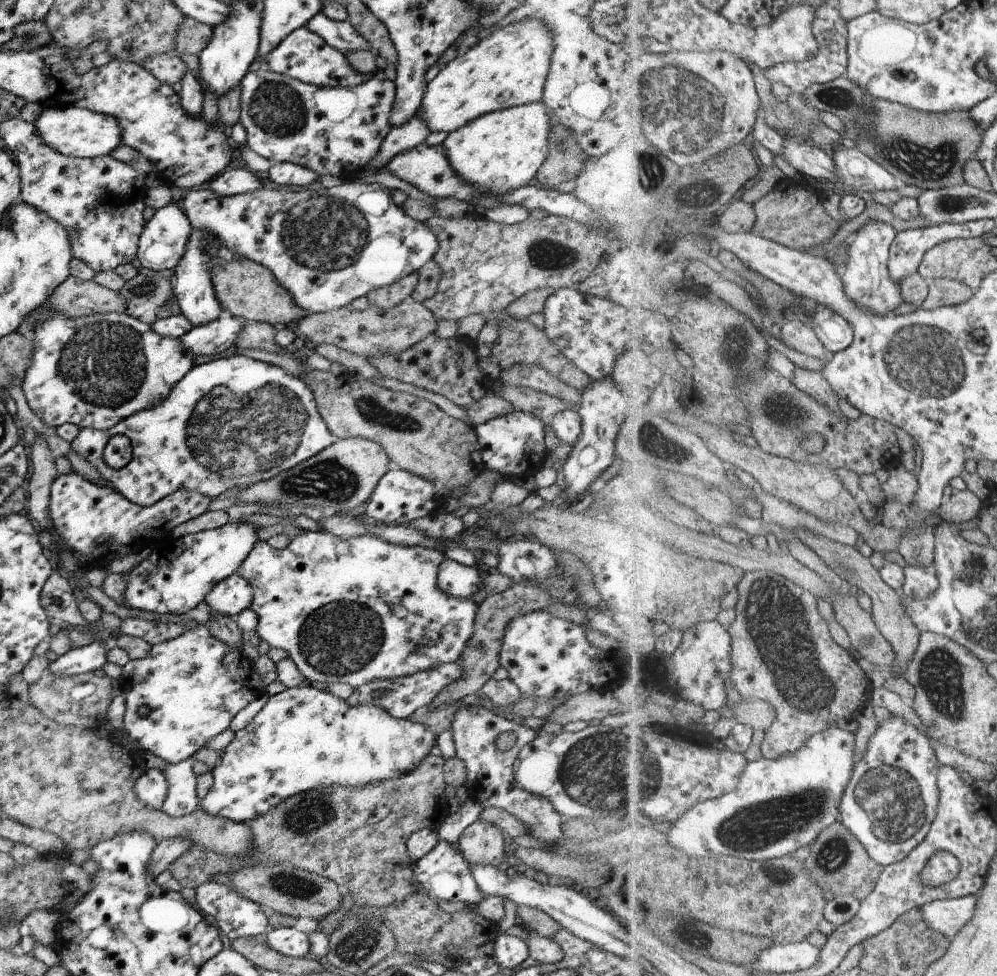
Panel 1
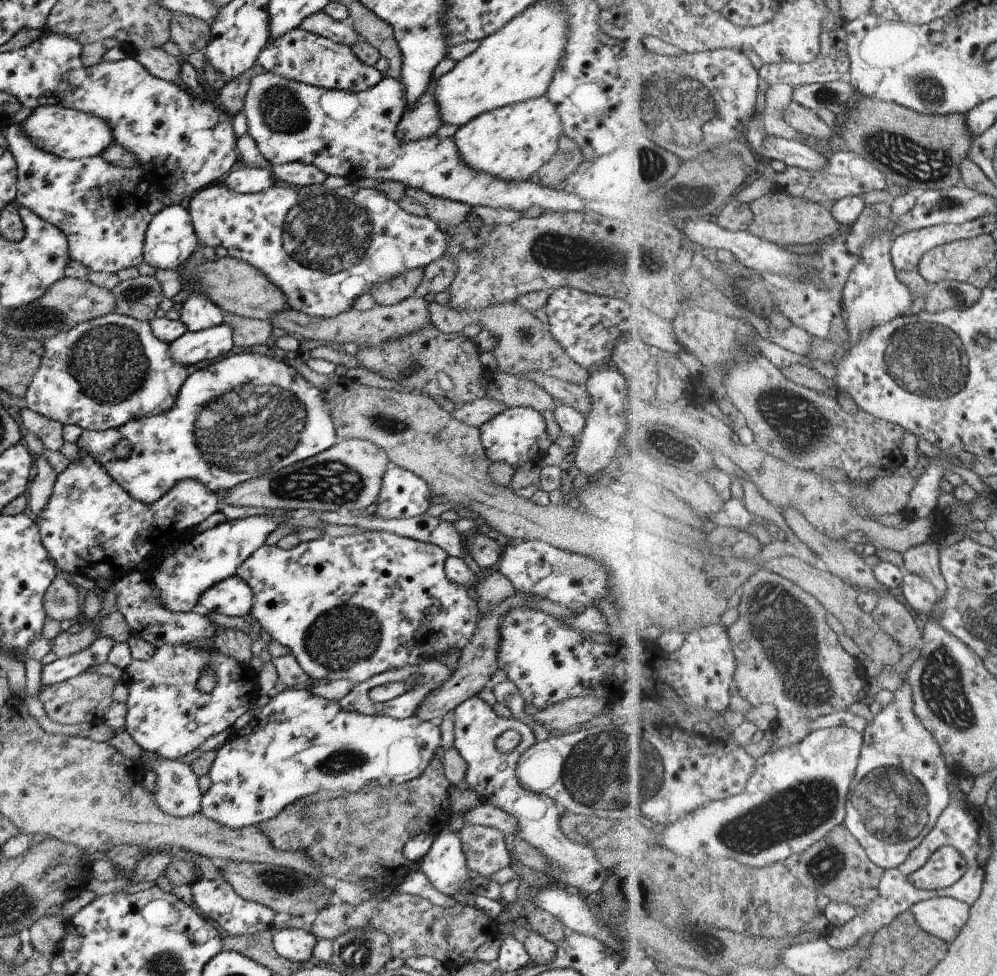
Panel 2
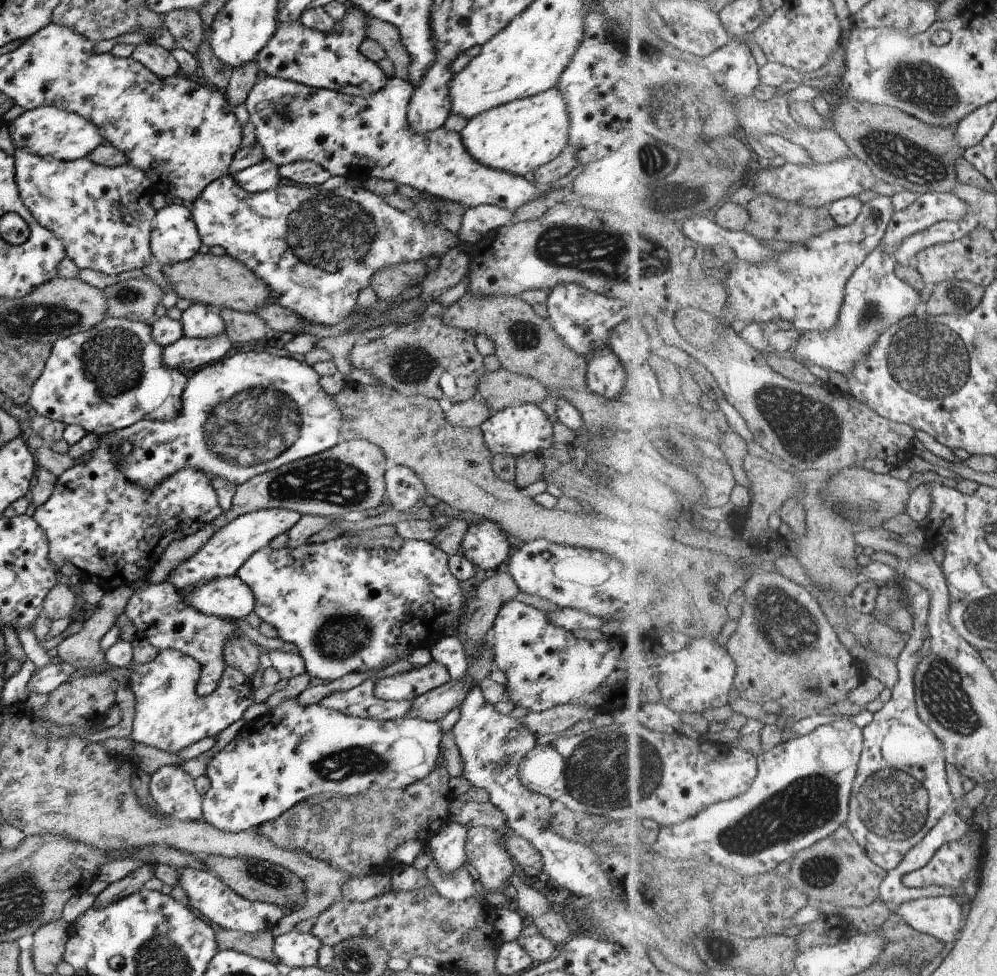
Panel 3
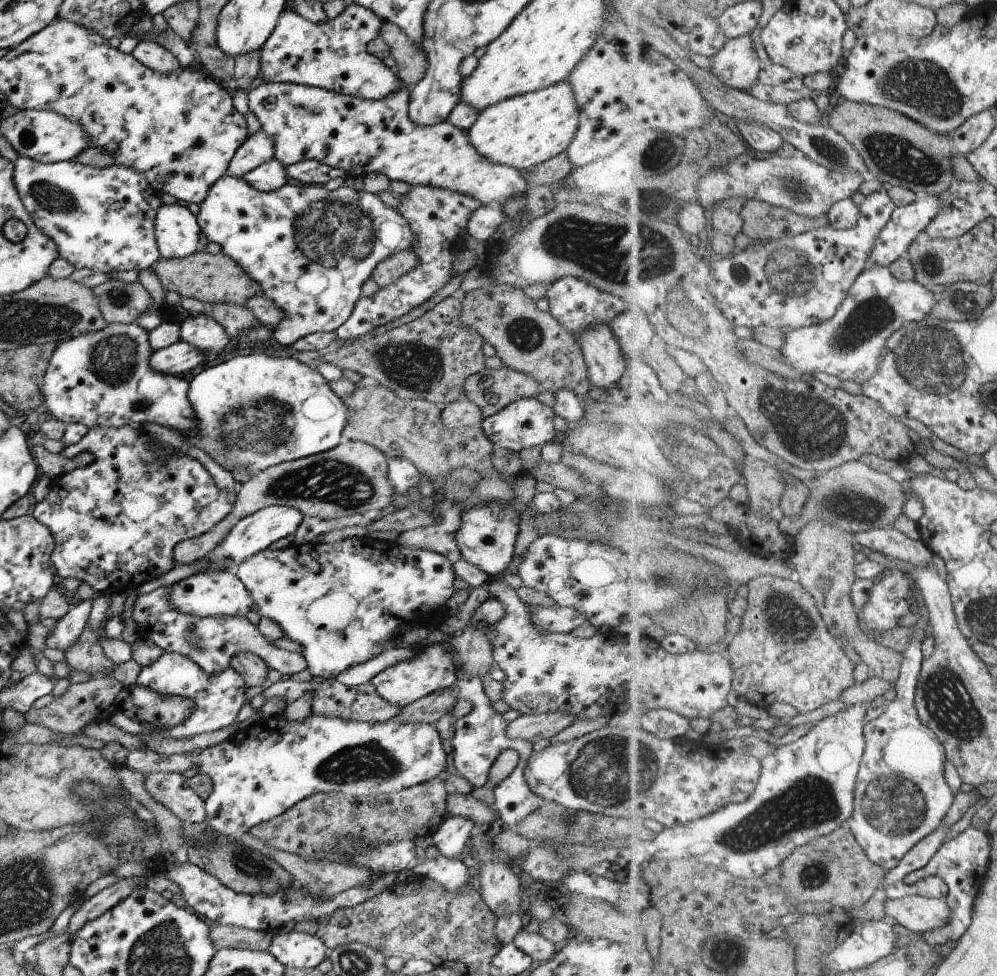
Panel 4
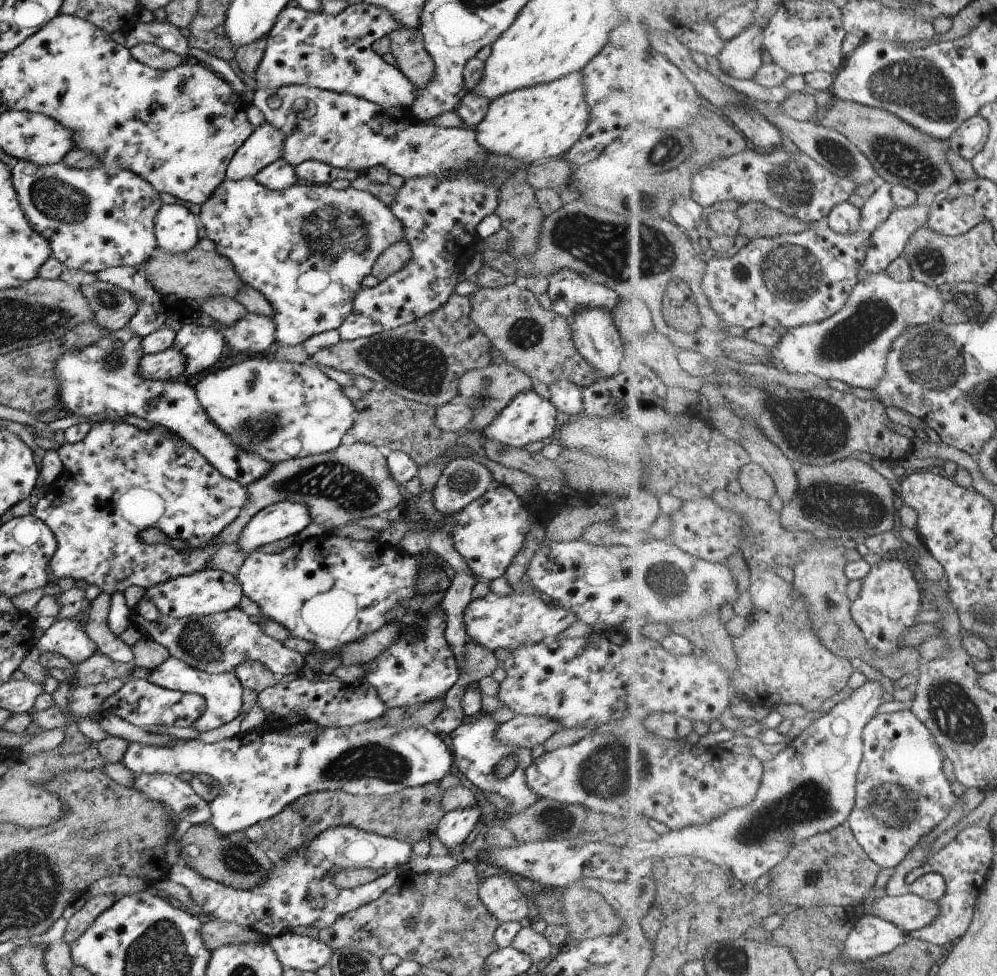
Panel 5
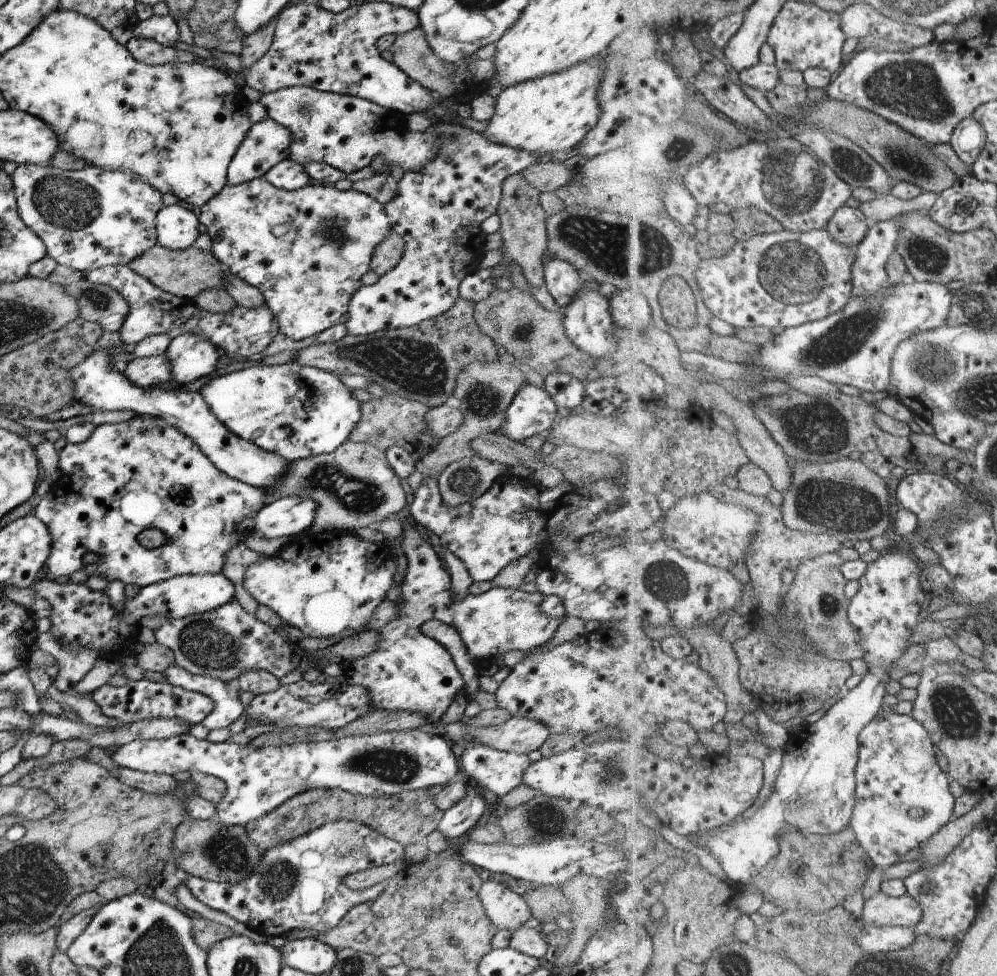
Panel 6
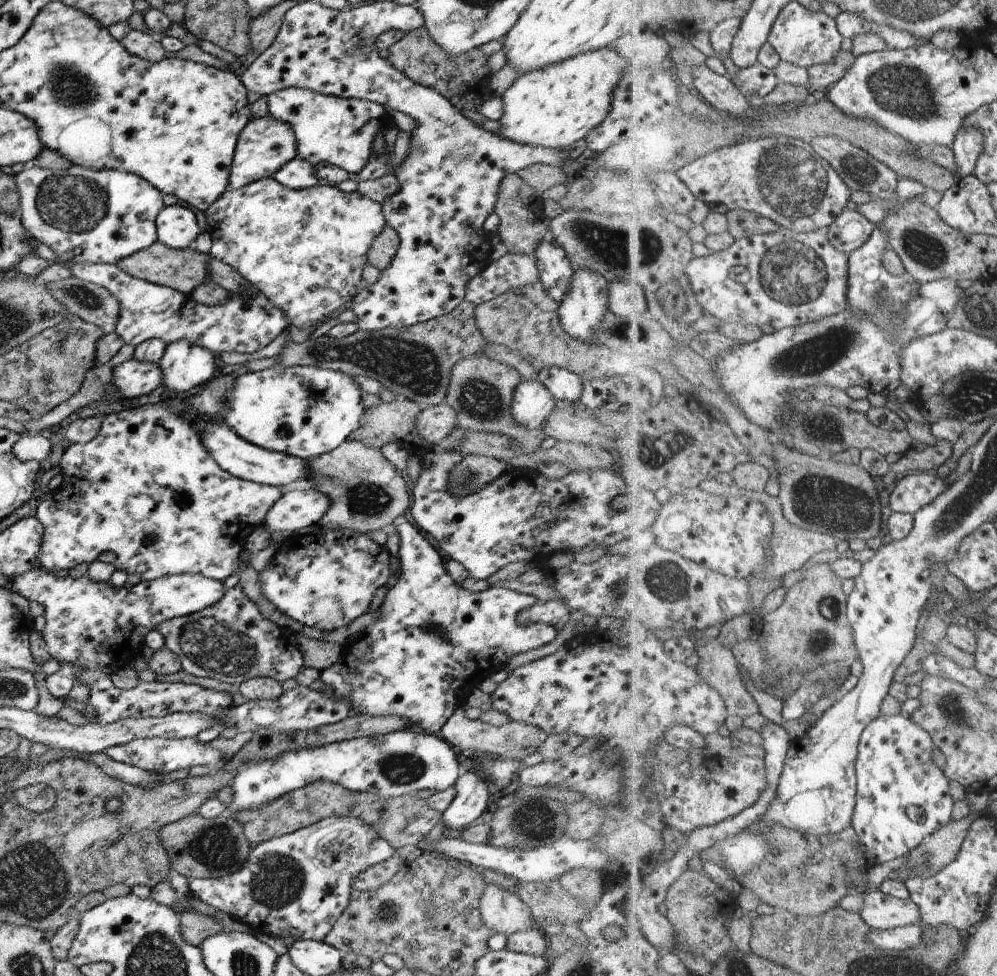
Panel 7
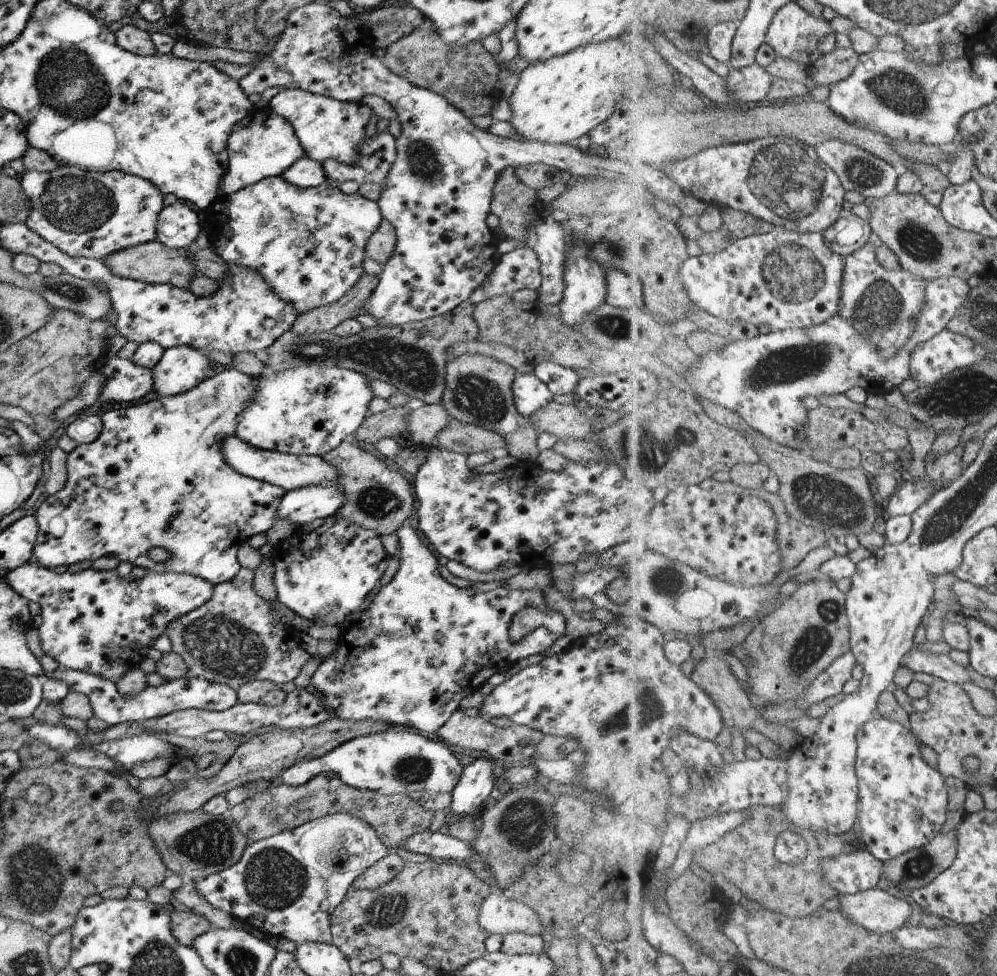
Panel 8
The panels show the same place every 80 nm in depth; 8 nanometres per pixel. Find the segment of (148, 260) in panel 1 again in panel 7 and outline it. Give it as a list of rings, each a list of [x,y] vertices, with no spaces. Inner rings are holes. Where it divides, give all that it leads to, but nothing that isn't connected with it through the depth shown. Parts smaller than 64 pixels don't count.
[[[179,202],[174,205],[164,206],[155,217],[154,223],[156,226],[157,241],[168,246],[170,249],[177,250],[192,247],[192,242],[200,233],[191,207]]]

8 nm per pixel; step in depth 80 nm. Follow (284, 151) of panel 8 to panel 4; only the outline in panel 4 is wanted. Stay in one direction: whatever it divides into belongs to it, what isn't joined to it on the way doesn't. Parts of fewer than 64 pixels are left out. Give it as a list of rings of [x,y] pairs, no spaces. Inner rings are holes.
[[[261,129],[249,135],[229,160],[225,175],[242,178],[250,170],[274,158],[274,142]]]

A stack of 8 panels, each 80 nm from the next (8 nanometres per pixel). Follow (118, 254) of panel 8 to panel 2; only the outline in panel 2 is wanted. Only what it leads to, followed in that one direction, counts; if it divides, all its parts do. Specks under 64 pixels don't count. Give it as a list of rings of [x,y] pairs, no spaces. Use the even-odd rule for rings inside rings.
[[[196,251],[180,267],[174,270],[178,272],[182,288],[170,298],[173,303],[184,301],[190,294],[190,290],[183,289],[183,285],[193,282],[194,288],[222,312],[232,312],[239,316],[258,318],[268,322],[273,313],[289,309],[283,293],[276,286],[273,286],[264,274],[261,274],[250,264],[229,255],[208,261]]]

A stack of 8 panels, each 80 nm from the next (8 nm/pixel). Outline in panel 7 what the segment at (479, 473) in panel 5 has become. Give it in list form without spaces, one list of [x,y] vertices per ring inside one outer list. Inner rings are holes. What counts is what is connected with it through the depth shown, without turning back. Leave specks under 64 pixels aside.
[[[468,454],[448,474],[446,487],[458,497],[470,495],[483,488],[491,479],[509,469],[503,461],[485,455]]]

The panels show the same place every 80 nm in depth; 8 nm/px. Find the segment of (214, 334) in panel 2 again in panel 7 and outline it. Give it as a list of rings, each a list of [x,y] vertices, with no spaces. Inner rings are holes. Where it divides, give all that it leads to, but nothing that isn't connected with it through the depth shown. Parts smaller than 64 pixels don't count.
[[[133,357],[113,366],[111,378],[112,386],[123,399],[149,394],[161,383],[157,363],[139,362]]]

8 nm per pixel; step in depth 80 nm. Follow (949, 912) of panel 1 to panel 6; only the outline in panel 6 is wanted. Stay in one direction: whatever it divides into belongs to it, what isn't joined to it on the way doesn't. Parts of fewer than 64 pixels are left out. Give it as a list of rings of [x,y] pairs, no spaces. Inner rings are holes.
[[[881,890],[865,900],[861,919],[874,925],[915,927],[923,916],[922,904],[911,895],[892,897]]]

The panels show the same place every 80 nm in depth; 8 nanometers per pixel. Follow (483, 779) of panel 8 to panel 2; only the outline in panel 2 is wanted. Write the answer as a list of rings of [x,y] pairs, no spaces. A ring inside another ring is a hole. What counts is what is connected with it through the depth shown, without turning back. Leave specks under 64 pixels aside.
[[[445,827],[433,836],[425,856],[417,864],[433,888],[445,896],[451,897],[458,890],[473,889],[461,847],[461,831]]]

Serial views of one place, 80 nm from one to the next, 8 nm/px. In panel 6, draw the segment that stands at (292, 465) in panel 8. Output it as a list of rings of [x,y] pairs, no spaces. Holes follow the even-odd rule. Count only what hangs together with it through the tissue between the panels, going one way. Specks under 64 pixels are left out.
[[[120,345],[120,348],[115,351],[95,350],[84,361],[70,369],[68,375],[74,388],[73,402],[91,406],[96,412],[131,410],[135,416],[162,418],[167,425],[174,426],[186,434],[217,470],[239,482],[267,489],[282,479],[290,461],[275,453],[267,452],[249,441],[242,440],[227,430],[217,420],[217,417],[213,416],[198,391],[184,392],[173,385],[169,390],[154,387],[142,389],[127,382],[121,370],[108,370],[110,358],[123,348],[130,350],[129,347],[123,345]]]

